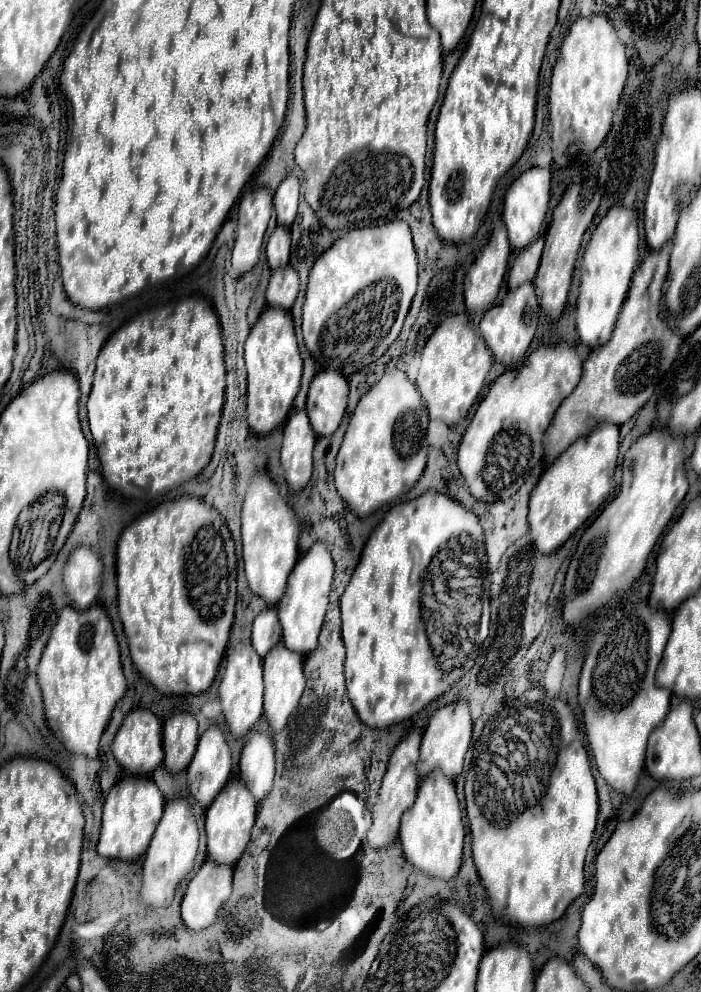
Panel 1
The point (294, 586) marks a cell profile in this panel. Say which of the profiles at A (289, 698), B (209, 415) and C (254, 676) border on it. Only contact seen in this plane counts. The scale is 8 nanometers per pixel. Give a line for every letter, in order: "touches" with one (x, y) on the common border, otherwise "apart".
A: touches (291, 649)
B: apart
C: apart

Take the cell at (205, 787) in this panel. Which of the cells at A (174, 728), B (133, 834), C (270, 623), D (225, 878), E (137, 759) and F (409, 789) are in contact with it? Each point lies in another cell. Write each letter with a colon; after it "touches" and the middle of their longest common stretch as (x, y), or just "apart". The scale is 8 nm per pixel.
A: touches (195, 750)
B: apart
C: apart
D: apart
E: apart
F: apart

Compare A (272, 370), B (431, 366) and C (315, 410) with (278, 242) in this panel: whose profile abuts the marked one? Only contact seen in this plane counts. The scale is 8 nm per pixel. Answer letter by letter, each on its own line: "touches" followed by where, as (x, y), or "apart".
A: apart
B: apart
C: apart

